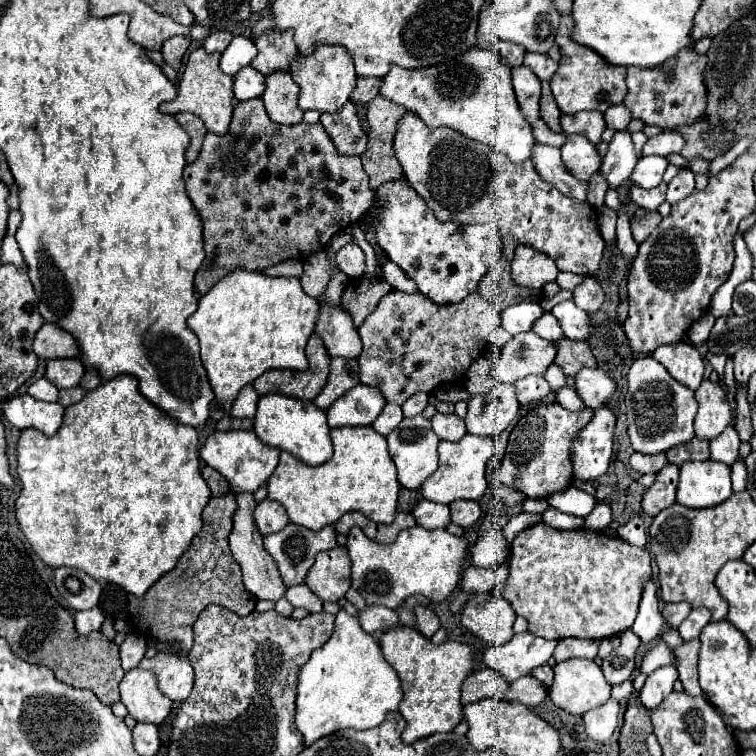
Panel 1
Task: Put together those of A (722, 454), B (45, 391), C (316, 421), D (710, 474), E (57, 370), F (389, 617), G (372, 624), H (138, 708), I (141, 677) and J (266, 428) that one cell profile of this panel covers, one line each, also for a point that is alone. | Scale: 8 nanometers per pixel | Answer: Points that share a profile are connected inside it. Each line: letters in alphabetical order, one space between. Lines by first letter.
A
B
C J
D
E
F G
H I

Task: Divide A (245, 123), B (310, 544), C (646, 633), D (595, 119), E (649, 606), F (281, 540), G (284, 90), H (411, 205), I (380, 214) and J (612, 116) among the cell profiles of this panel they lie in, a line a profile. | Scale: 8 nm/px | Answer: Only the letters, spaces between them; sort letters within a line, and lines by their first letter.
A
B F
C E
D
G
H I
J

